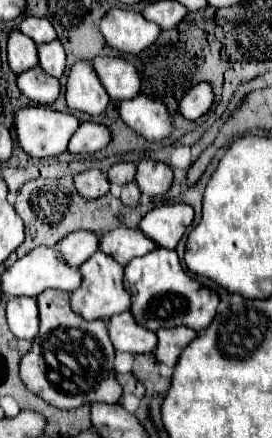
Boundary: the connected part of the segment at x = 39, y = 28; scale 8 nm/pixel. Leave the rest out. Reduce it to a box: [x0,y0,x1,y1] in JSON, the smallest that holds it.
[20,17,56,45]

